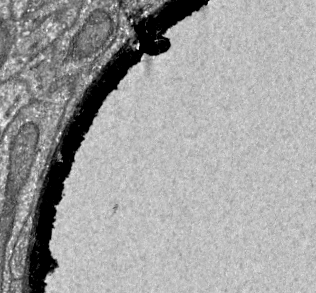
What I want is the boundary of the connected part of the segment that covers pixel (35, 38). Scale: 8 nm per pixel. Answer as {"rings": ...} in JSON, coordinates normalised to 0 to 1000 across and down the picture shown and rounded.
{"rings":[[[161,48],[104,106],[47,119],[32,184],[104,195],[165,154],[206,99],[212,96],[187,68],[180,48]]]}

